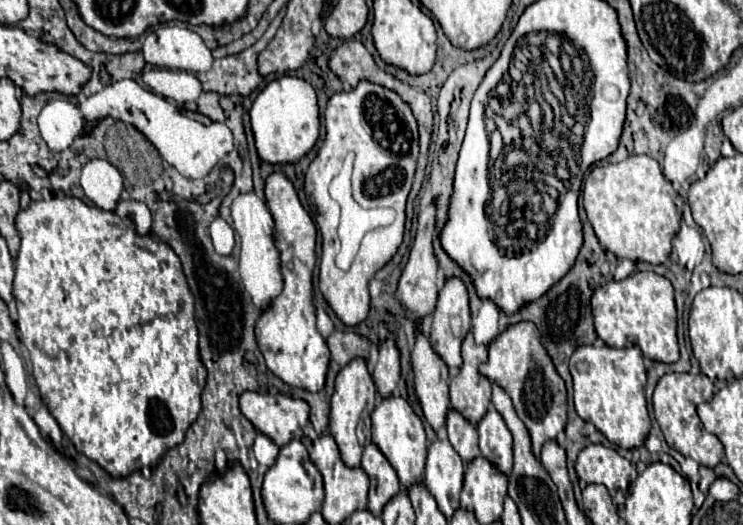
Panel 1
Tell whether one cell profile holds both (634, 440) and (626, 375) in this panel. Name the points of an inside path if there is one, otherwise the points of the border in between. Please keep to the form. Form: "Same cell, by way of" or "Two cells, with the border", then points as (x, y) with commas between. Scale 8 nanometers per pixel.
Same cell, by way of (633, 408)

